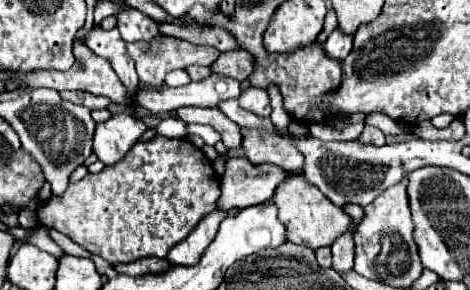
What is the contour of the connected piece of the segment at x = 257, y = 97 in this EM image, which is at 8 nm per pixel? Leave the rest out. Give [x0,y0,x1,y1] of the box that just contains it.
[238,88,271,118]

